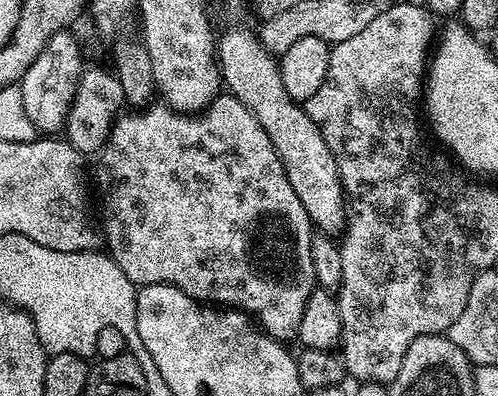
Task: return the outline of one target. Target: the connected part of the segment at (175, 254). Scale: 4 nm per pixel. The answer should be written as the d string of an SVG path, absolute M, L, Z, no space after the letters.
M220 94L212 101L207 108L202 109L200 114L183 114L171 108L165 102L154 102L145 110L130 110L125 114L119 115L115 120L110 137L106 139L106 145L102 147L102 151L97 153L96 161L98 165L95 166L94 172L92 168L92 176L98 179L98 188L102 191L102 216L106 219L106 232L104 228L104 244L108 249L108 255L116 262L116 266L120 266L120 270L124 270L124 274L128 274L128 278L136 286L144 284L171 284L180 290L184 290L184 294L188 294L194 300L199 302L213 302L218 306L229 306L231 309L238 310L249 314L260 325L261 331L273 336L274 339L283 342L293 341L297 337L300 330L300 318L304 318L304 306L308 306L308 298L314 293L316 287L316 268L312 262L312 242L316 235L316 229L310 223L308 214L304 210L304 206L300 203L300 198L296 198L296 190L292 190L292 182L288 182L288 174L284 174L284 166L280 162L280 158L276 154L276 150L272 146L272 142L268 138L268 134L264 134L264 126L260 126L260 122L256 122L256 118L249 112L235 96L229 94Z

